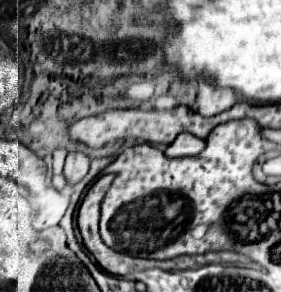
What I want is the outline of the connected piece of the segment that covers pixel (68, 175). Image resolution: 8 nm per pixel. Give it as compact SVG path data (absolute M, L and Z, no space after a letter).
M71 151L65 159L65 169L63 175L67 183L79 183L89 171L89 157L81 151Z

